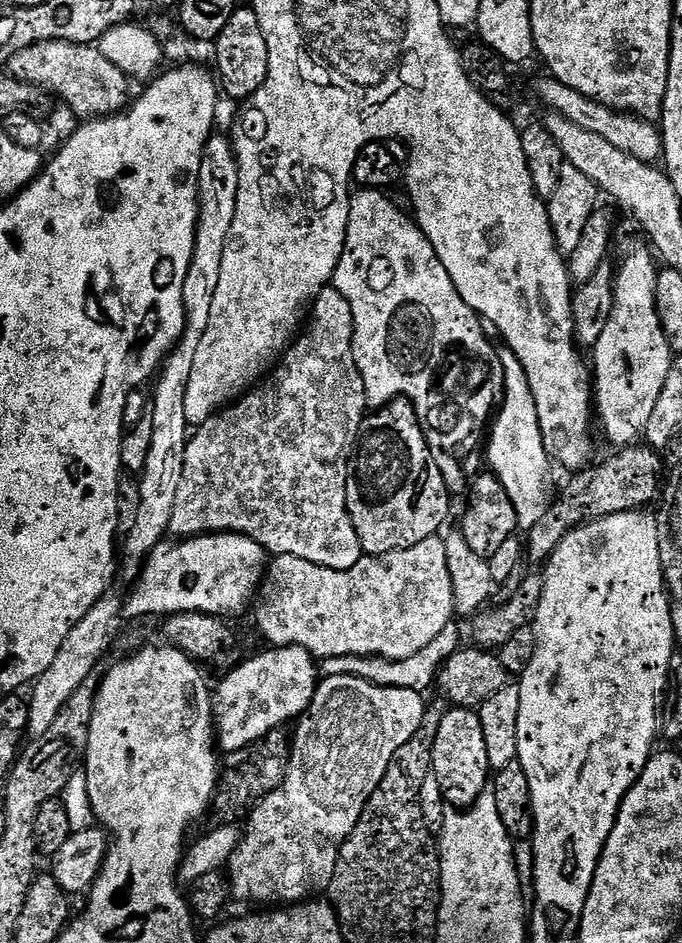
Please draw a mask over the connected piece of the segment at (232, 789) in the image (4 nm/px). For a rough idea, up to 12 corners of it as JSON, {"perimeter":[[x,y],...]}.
{"perimeter":[[271,731],[220,762],[210,816],[240,820],[283,784],[291,737]]}

